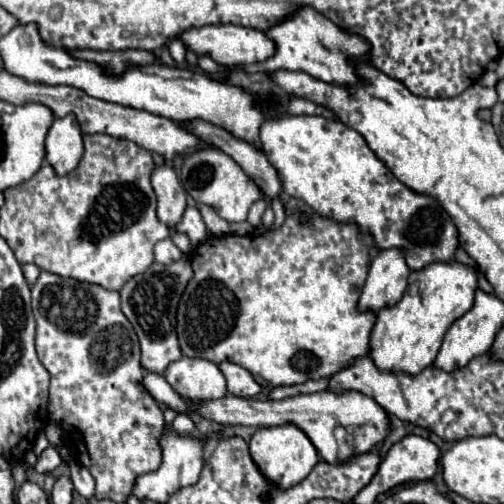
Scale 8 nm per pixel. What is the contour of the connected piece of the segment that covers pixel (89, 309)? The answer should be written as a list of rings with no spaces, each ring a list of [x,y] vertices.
[[[41,271],[31,291],[37,321],[37,355],[51,375],[49,417],[61,427],[63,445],[93,475],[95,499],[125,503],[133,493],[133,481],[137,481],[141,473],[153,473],[153,469],[161,465],[161,445],[157,445],[157,437],[161,437],[165,421],[157,401],[153,401],[153,397],[145,393],[145,385],[141,385],[143,367],[139,363],[139,341],[121,311],[119,293],[45,271]]]

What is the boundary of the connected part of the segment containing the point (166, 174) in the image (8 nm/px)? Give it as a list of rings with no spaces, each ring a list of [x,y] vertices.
[[[157,167],[151,175],[151,183],[153,183],[153,189],[157,193],[157,217],[169,225],[169,227],[175,227],[183,213],[185,213],[185,189],[179,181],[179,177],[175,175],[175,171],[171,167]]]

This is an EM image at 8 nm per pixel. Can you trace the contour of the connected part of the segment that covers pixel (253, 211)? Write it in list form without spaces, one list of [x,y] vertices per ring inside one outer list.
[[[261,199],[261,201],[257,201],[257,203],[249,209],[249,217],[247,217],[247,221],[249,221],[253,227],[257,227],[257,225],[261,223],[261,215],[263,215],[265,207],[267,207],[267,203]]]

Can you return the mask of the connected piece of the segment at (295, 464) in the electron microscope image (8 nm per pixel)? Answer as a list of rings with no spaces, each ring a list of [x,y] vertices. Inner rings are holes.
[[[295,425],[259,429],[249,441],[249,451],[251,451],[255,465],[263,473],[263,477],[269,483],[277,485],[279,489],[289,489],[293,485],[299,485],[319,461],[317,449],[309,441],[309,437],[301,429],[297,429]]]

